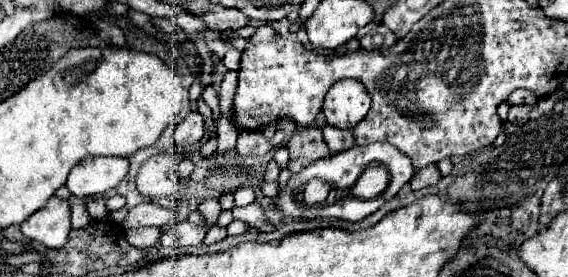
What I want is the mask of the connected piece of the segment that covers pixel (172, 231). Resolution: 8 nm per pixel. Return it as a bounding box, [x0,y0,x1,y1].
[160,222,206,246]

